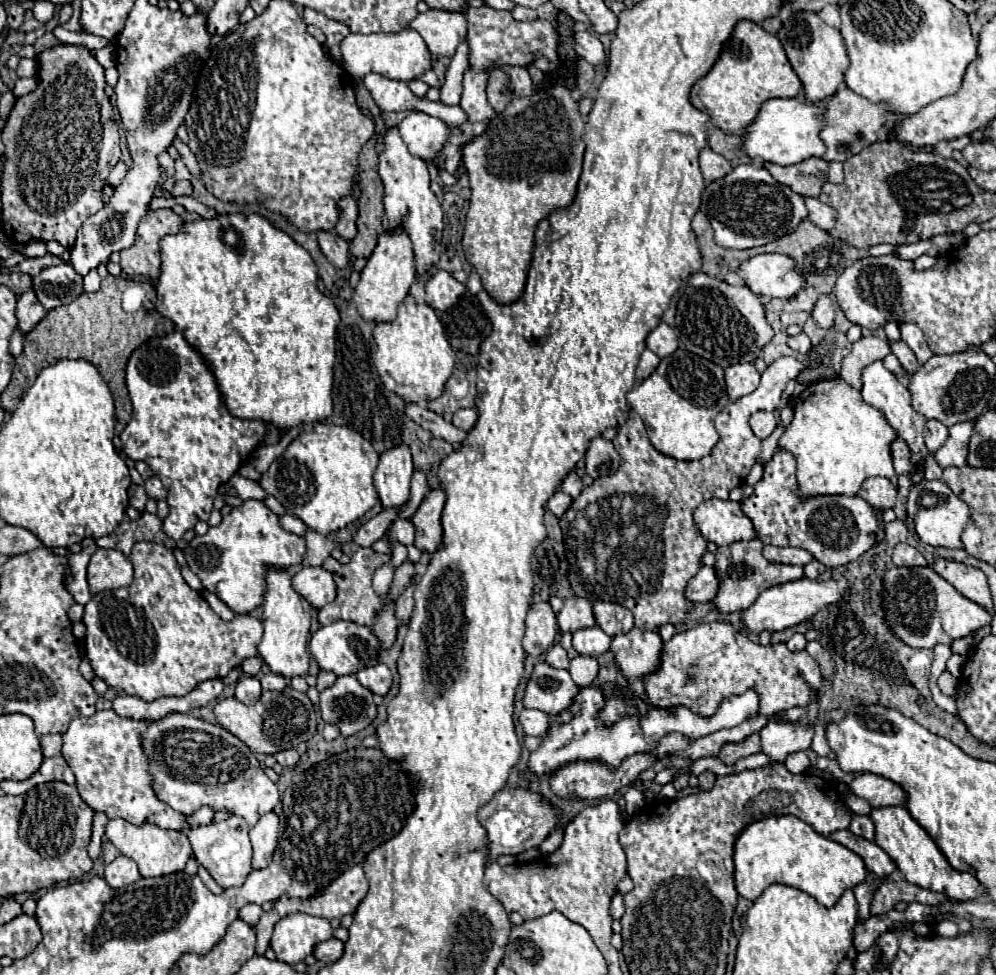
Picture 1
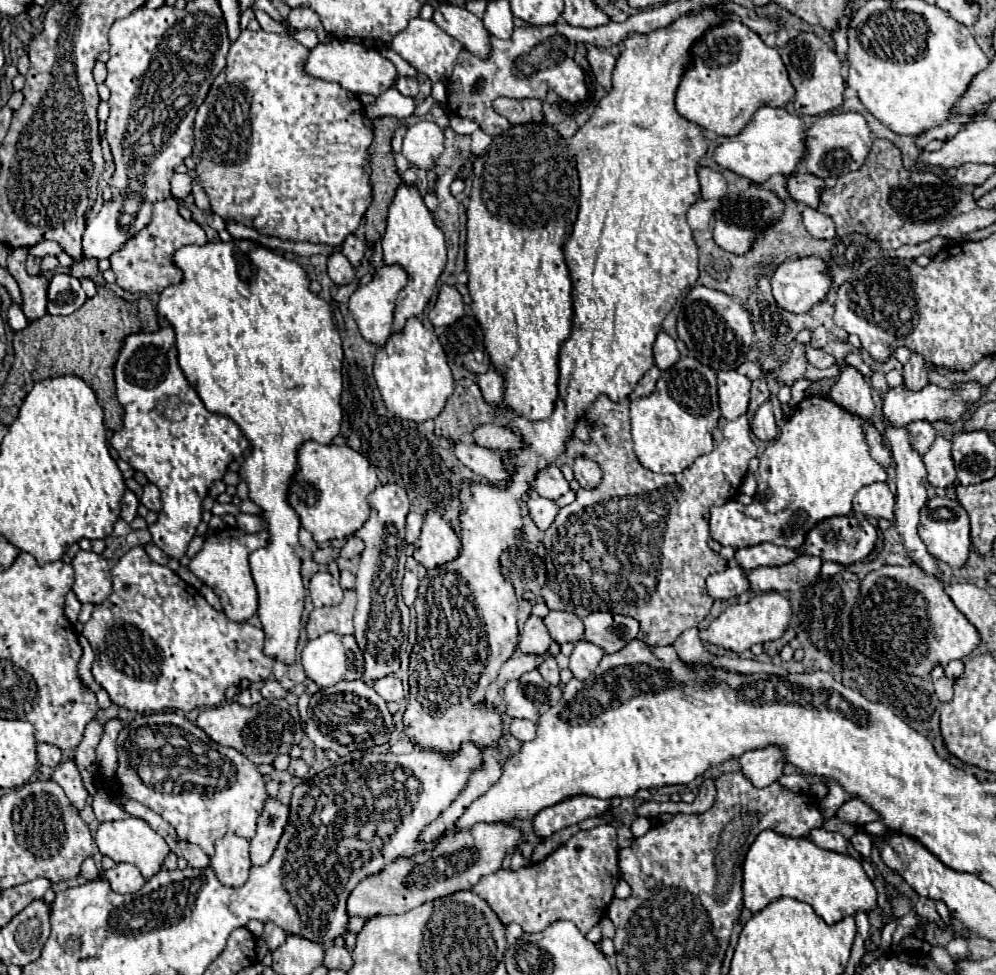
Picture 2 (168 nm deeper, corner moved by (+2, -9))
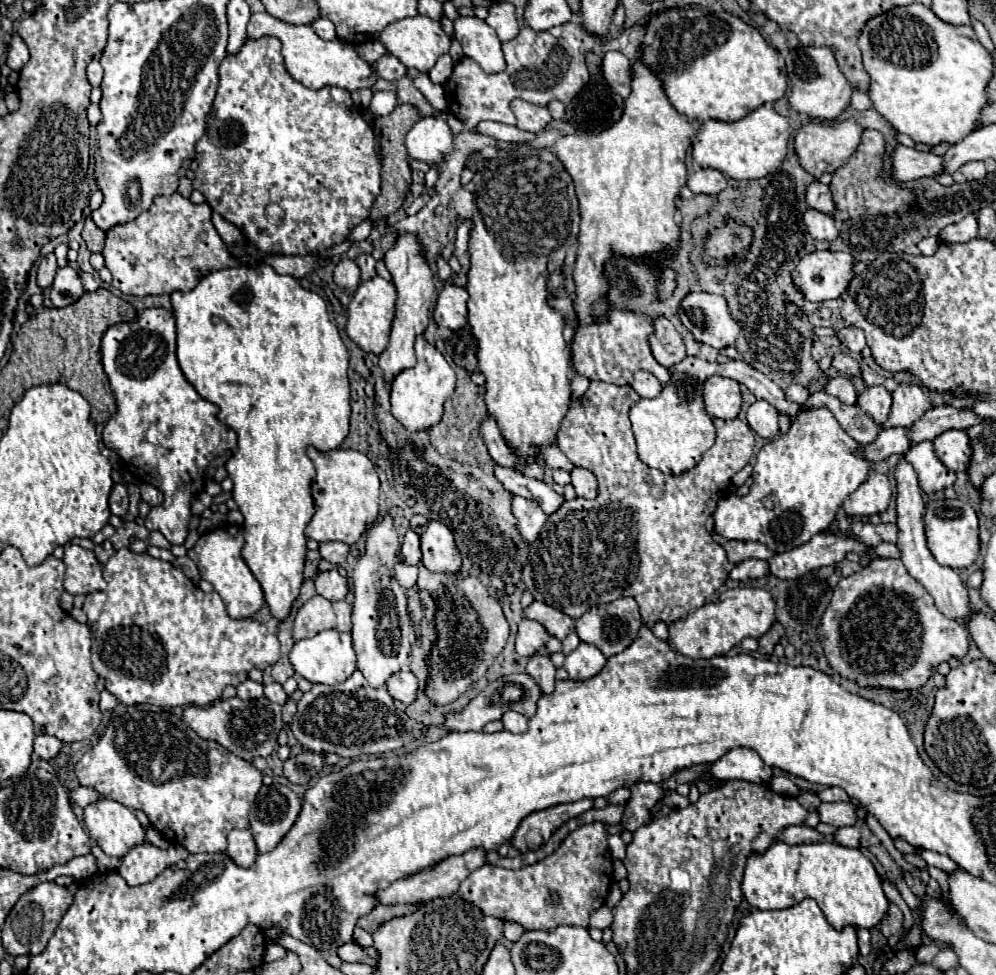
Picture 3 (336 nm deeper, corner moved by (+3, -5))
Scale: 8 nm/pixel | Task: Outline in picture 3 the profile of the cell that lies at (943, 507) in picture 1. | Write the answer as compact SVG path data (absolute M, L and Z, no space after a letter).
M932 500L926 506L926 540L928 550L938 564L948 568L968 568L978 558L978 516L974 508L962 500Z

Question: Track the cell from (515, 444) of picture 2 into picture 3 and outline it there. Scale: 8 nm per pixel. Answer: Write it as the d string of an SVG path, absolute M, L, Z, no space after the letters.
M556 444L540 446L540 458L546 462L548 468L564 468L568 472L574 468L574 464L560 452L560 448Z

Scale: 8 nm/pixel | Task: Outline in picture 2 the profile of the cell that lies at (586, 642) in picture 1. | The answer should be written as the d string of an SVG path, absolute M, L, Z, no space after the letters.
M579 640L575 644L573 654L569 656L569 670L577 680L587 680L589 674L597 668L603 658L603 650L587 640Z

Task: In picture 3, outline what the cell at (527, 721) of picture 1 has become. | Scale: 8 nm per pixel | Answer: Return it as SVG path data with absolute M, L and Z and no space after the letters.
M512 710L502 716L502 722L504 722L504 728L512 734L524 734L528 730L528 718Z

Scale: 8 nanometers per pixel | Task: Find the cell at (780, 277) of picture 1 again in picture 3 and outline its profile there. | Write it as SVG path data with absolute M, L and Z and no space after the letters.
M812 252L800 258L792 272L794 286L808 302L824 302L846 292L852 280L852 256L848 252Z

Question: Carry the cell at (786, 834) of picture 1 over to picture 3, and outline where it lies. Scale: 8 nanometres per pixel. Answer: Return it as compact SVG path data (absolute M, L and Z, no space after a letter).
M776 840L766 852L752 852L746 862L742 892L748 904L760 910L790 908L804 898L814 898L836 930L848 924L872 928L884 918L888 908L880 876L872 862L858 848L844 848L836 842L792 846Z

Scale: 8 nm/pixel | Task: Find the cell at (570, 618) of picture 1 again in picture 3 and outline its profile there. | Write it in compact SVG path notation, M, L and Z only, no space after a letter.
M532 602L526 610L524 610L524 616L530 618L530 620L536 620L540 622L548 634L556 636L558 640L564 640L568 636L568 632L574 630L574 620L566 614L562 614L560 610L544 604L544 602Z

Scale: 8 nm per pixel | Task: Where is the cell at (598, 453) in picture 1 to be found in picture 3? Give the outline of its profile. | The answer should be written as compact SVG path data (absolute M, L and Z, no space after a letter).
M586 468L572 470L572 486L576 488L576 494L584 496L584 498L596 498L596 494L598 494L598 480Z

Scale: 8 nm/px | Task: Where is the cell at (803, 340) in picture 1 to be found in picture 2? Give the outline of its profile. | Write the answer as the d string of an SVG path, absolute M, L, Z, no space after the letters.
M807 346L807 360L809 360L809 364L813 364L817 368L829 368L829 366L837 364L837 360L831 354L827 354L823 350L815 350L811 346Z

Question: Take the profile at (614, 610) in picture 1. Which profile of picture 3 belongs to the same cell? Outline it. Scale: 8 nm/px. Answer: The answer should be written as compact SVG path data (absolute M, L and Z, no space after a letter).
M620 598L612 604L594 606L576 620L576 632L578 632L580 640L594 644L606 658L622 652L636 638L640 626L642 626L642 620L640 620L638 604L634 598Z

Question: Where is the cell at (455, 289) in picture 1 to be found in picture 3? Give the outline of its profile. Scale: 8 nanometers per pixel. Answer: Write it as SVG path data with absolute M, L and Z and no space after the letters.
M446 284L438 296L436 308L434 308L434 320L438 326L446 326L450 330L458 330L466 324L466 300L468 292L460 286Z

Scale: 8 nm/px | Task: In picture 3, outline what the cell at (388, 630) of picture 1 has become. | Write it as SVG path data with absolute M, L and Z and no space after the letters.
M386 514L382 520L376 520L368 524L368 536L366 536L366 552L364 556L358 558L354 566L354 604L352 604L352 644L354 652L358 656L358 670L364 674L370 686L380 688L386 684L386 680L402 668L402 662L408 660L410 654L410 644L414 640L414 630L412 622L408 616L408 600L406 600L406 588L394 580L394 566L398 562L398 552L400 552L400 540L398 532L394 528L394 518Z

